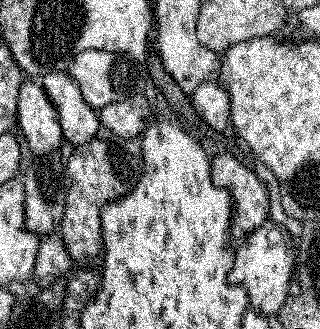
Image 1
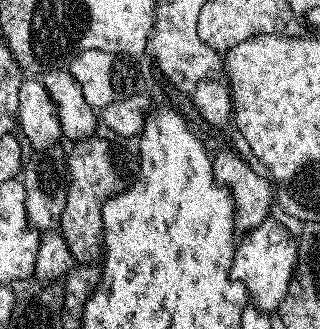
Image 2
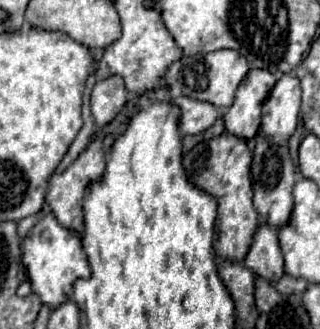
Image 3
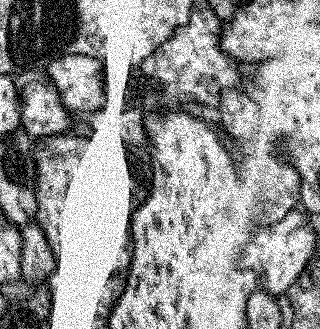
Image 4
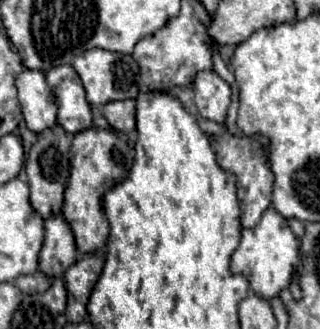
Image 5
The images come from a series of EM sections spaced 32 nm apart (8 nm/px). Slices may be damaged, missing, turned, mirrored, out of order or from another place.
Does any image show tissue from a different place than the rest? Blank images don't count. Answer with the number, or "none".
none

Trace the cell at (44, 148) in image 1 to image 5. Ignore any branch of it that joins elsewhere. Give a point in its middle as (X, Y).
(39, 106)

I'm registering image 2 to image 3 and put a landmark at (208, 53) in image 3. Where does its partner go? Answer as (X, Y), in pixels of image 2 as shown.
(111, 53)

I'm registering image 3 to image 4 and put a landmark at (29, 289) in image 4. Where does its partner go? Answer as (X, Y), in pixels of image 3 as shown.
(277, 283)

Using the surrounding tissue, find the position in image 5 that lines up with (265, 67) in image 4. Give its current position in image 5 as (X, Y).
(237, 50)

